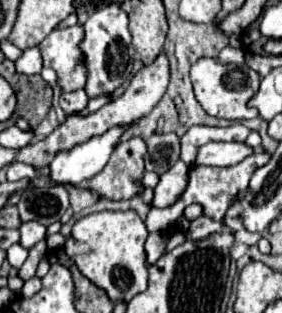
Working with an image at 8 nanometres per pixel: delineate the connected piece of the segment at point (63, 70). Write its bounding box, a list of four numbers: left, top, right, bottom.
[39,25,87,93]

